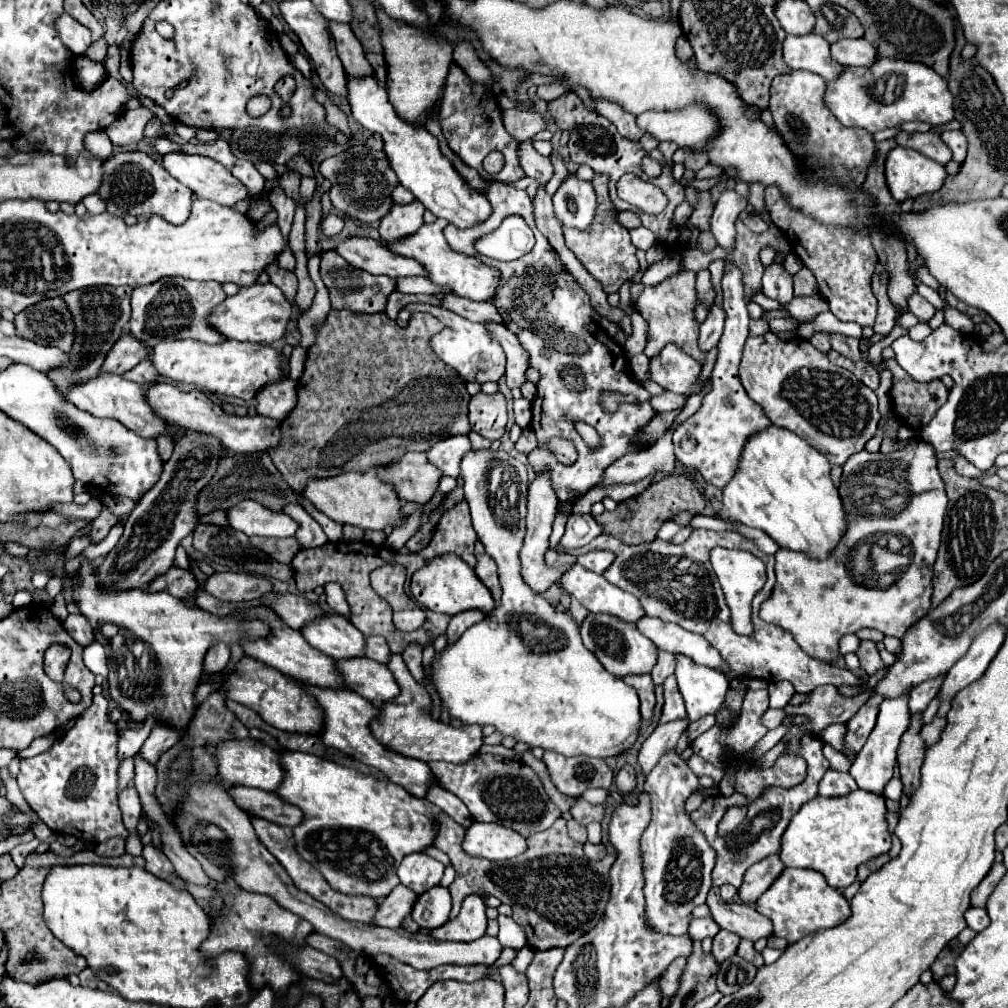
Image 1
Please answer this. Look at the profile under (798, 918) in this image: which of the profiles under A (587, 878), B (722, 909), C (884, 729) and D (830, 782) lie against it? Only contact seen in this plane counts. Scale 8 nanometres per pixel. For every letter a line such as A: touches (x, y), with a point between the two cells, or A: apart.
A: apart
B: touches (764, 916)
C: apart
D: apart

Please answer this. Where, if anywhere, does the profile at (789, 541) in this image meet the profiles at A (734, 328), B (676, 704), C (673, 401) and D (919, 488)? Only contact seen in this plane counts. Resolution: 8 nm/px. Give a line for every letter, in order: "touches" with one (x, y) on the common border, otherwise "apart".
A: touches (742, 453)
B: apart
C: apart
D: touches (838, 541)

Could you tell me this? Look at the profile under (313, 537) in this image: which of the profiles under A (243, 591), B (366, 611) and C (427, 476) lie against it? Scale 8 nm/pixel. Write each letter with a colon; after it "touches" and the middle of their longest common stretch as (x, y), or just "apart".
A: apart
B: touches (314, 547)
C: apart

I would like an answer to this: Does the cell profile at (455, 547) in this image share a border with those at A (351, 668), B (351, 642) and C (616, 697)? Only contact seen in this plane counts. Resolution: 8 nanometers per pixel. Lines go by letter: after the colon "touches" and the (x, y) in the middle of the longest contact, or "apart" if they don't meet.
A: apart
B: apart
C: touches (471, 520)

